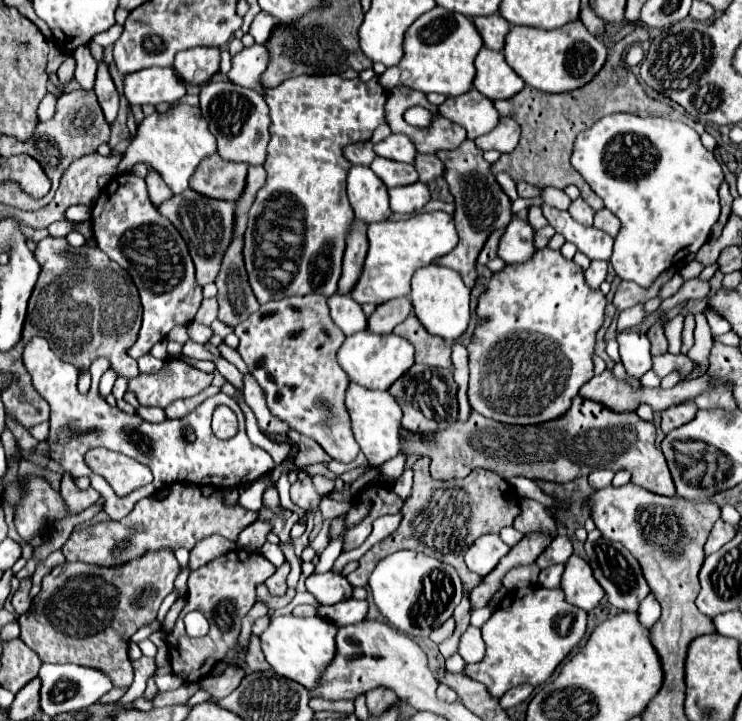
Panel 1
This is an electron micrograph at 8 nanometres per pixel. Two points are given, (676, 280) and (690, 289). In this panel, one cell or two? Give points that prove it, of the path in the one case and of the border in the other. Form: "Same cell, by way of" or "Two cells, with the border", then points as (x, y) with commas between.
Two cells, with the border (663, 299), (671, 298), (674, 294), (676, 294), (676, 292), (678, 292), (678, 290), (682, 287), (682, 284), (685, 281)

